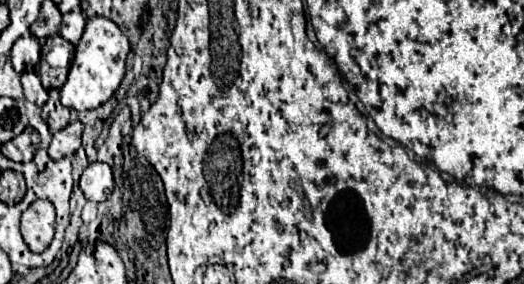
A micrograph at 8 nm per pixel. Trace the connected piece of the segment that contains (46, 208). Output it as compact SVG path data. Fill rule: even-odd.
M35 200L21 216L21 234L33 252L43 252L55 234L55 208L47 200Z

